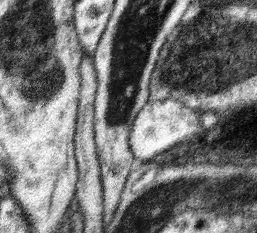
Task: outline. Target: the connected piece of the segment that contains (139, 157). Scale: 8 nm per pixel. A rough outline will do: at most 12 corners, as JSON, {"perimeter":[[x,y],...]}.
{"perimeter":[[150,101],[129,144],[137,164],[200,141],[201,119],[181,101]]}

